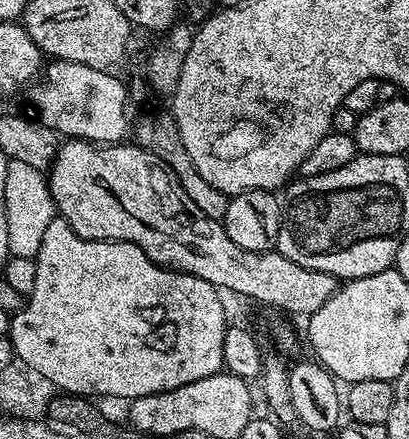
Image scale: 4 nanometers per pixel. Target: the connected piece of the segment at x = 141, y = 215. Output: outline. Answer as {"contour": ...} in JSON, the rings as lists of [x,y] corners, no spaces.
{"contour":[[[68,139],[56,150],[52,168],[47,174],[52,201],[56,205],[57,214],[64,217],[69,227],[78,235],[82,235],[82,239],[134,243],[142,247],[144,254],[163,269],[174,269],[177,273],[192,273],[198,279],[206,279],[206,283],[211,285],[225,285],[232,293],[253,297],[260,305],[269,305],[270,308],[281,309],[284,313],[297,313],[301,319],[311,317],[314,311],[318,311],[318,307],[322,307],[322,303],[326,303],[326,299],[335,295],[338,279],[334,275],[302,267],[302,263],[294,263],[294,259],[286,259],[286,255],[275,251],[246,251],[246,247],[238,247],[238,243],[228,238],[223,221],[215,221],[203,215],[168,217],[159,191],[152,186],[153,154],[139,144],[128,144],[117,143],[97,147],[90,141]]]}

